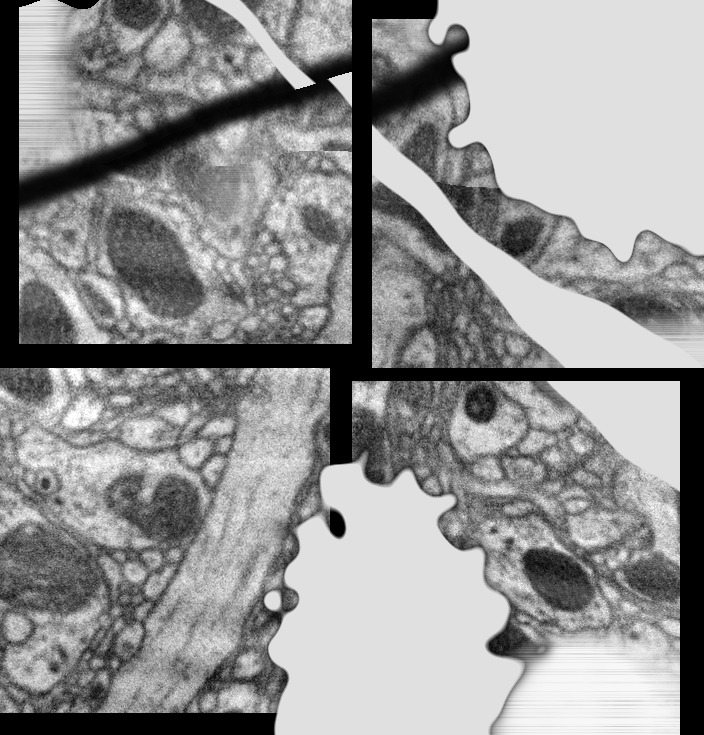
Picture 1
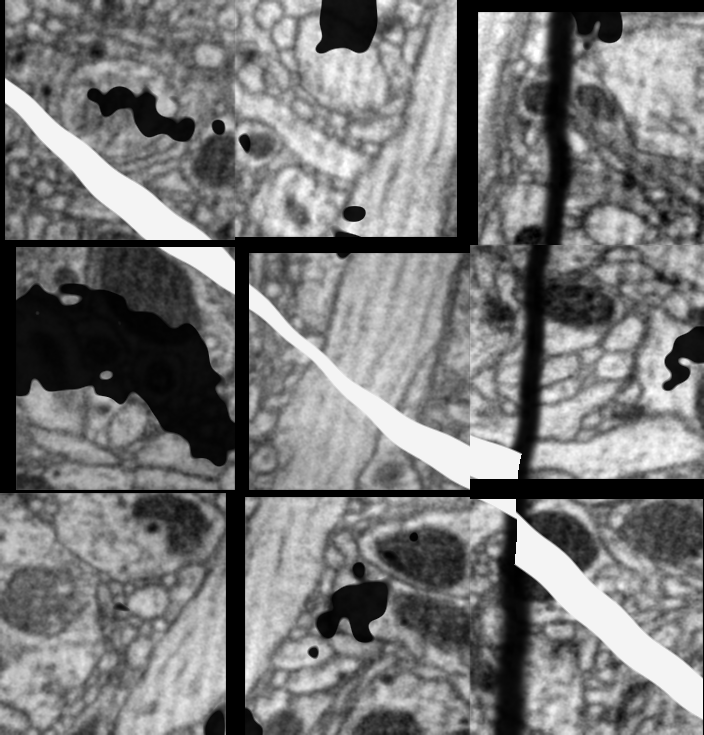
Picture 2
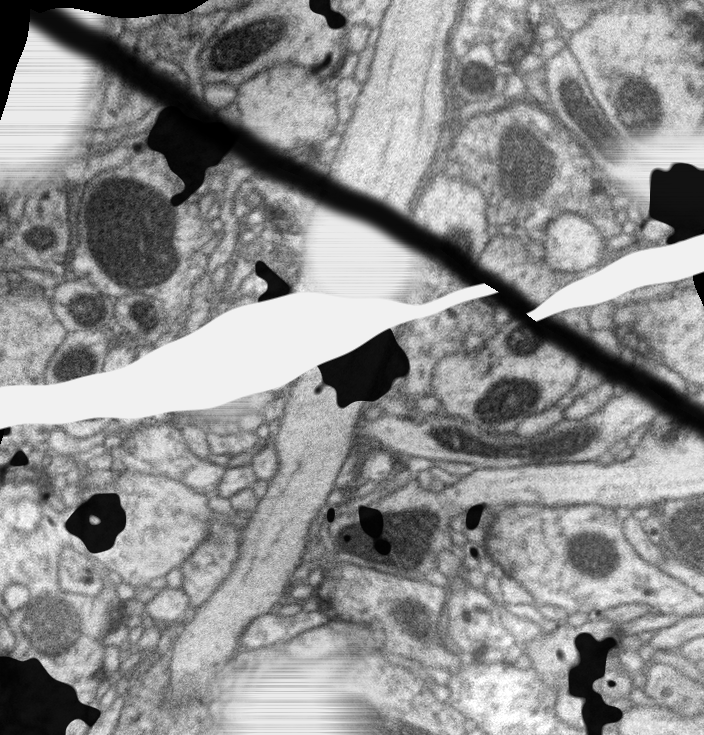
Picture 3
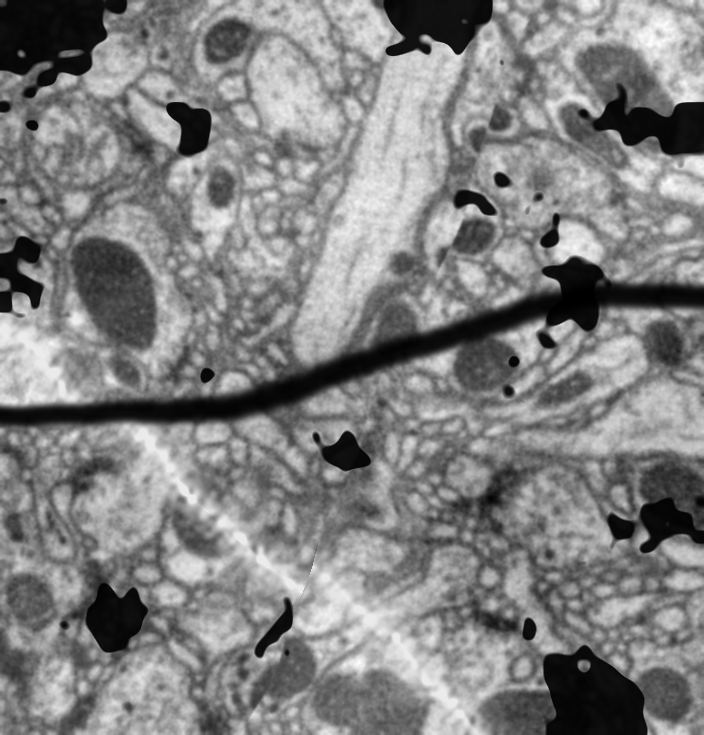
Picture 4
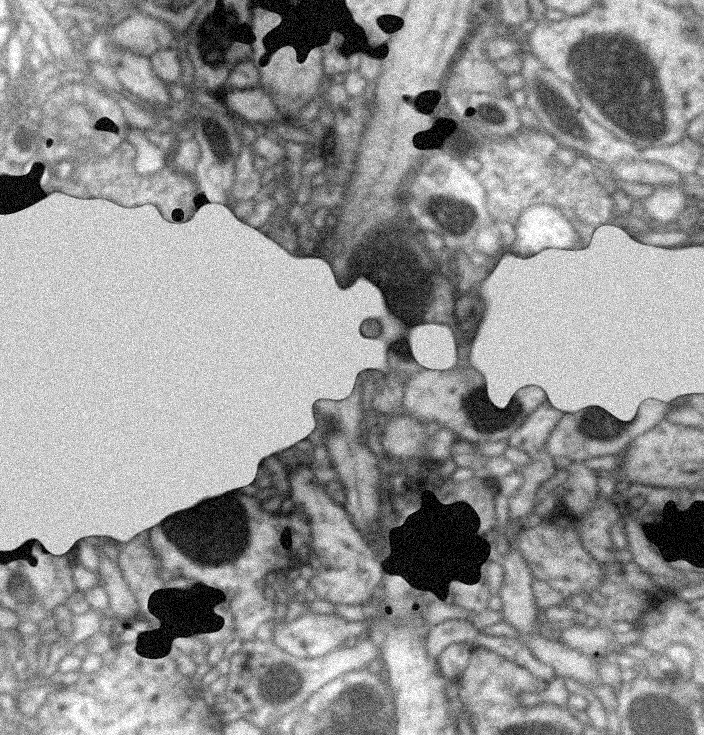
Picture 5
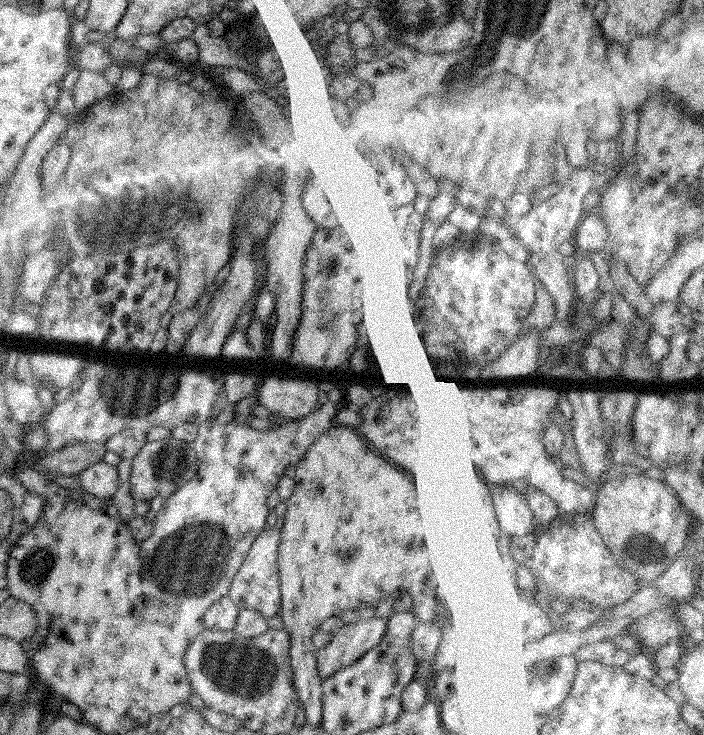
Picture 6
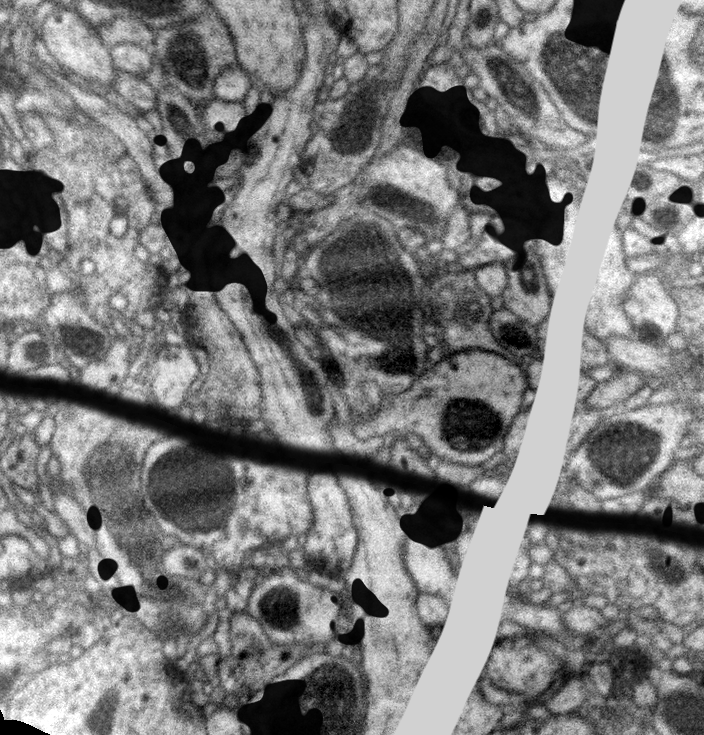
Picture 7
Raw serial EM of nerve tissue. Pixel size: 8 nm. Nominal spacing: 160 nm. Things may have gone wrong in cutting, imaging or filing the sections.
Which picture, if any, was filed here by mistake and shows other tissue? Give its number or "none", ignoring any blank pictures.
6

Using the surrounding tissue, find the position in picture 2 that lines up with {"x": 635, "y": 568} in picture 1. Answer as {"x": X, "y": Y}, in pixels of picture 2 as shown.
{"x": 654, "y": 518}

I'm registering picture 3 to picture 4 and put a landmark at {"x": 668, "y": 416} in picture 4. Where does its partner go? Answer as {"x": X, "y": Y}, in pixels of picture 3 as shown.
{"x": 700, "y": 453}

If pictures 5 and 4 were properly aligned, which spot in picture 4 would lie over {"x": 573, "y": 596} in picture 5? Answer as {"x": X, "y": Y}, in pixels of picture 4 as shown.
{"x": 569, "y": 565}

